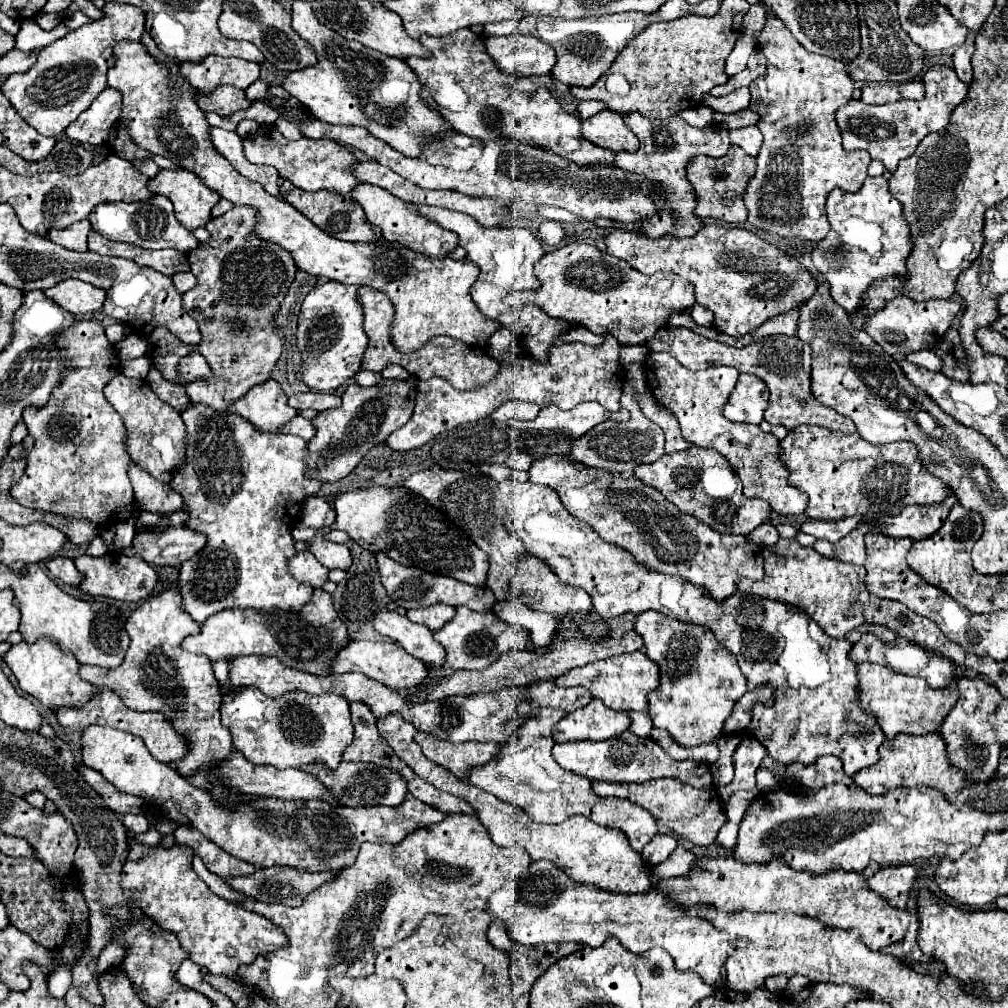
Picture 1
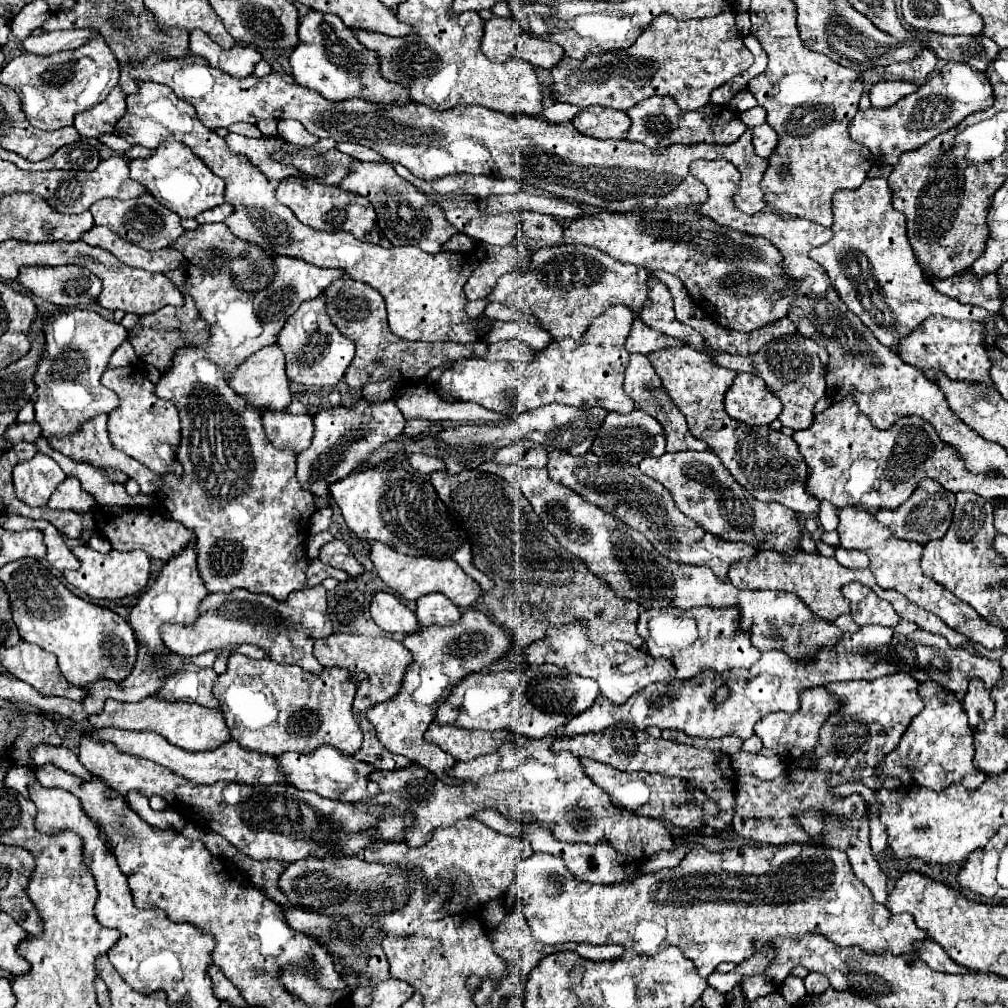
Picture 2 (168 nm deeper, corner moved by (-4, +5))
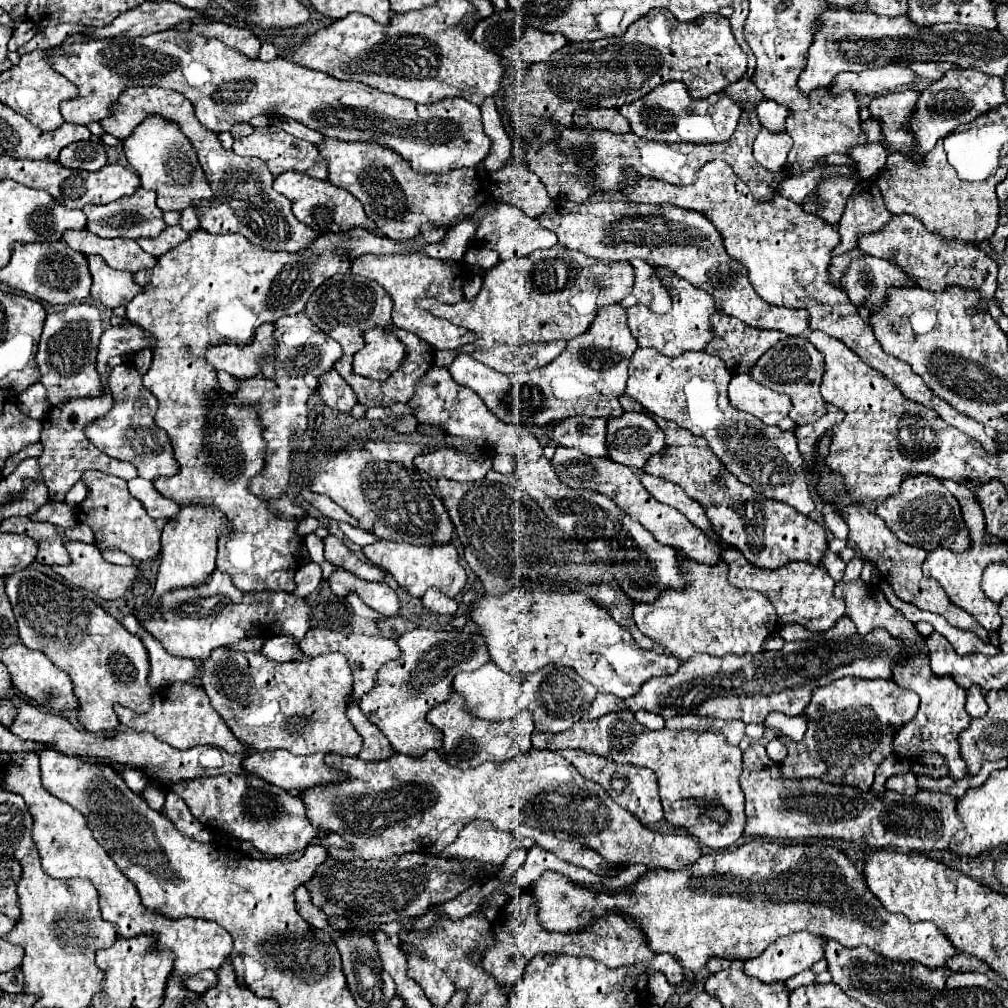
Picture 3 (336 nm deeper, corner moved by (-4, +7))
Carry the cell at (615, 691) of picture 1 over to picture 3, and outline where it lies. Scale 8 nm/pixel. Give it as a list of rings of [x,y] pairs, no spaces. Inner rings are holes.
[[[513,589],[505,595],[485,595],[481,601],[473,603],[471,619],[481,627],[481,633],[487,639],[487,649],[491,661],[497,663],[503,671],[521,675],[541,669],[547,663],[567,665],[575,669],[585,681],[593,683],[597,691],[615,695],[619,699],[633,697],[645,681],[651,677],[663,677],[677,671],[679,661],[671,655],[659,655],[655,651],[641,649],[627,629],[617,625],[613,617],[593,603],[585,593],[533,593],[527,589]]]

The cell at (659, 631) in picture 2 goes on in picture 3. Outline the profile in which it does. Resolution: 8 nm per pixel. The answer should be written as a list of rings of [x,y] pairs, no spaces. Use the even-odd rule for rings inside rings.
[[[689,561],[687,567],[689,567],[687,581],[691,581],[691,585],[687,585],[687,589],[683,589],[683,591],[669,589],[667,593],[663,593],[663,597],[659,597],[659,601],[653,601],[651,605],[647,605],[647,603],[635,605],[633,619],[635,619],[635,625],[639,627],[639,631],[643,635],[647,635],[649,639],[653,639],[657,645],[661,645],[667,653],[671,653],[679,661],[689,661],[697,653],[707,653],[713,657],[725,657],[729,653],[739,655],[739,657],[759,653],[763,649],[767,635],[771,635],[777,627],[777,613],[775,613],[775,607],[771,605],[771,601],[767,597],[763,597],[763,593],[759,593],[759,591],[737,589],[737,587],[729,585],[727,565],[723,561],[719,561],[719,565],[701,565],[701,563]]]

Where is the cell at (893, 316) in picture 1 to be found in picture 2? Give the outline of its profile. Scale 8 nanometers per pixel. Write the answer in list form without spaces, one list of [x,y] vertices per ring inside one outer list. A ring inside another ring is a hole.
[[[865,179],[859,189],[837,191],[833,195],[833,213],[833,239],[809,255],[827,271],[849,311],[873,331],[881,345],[893,349],[901,337],[935,313],[957,321],[995,319],[995,315],[979,307],[963,305],[933,289],[909,245],[905,215],[891,205],[891,189],[885,179]]]

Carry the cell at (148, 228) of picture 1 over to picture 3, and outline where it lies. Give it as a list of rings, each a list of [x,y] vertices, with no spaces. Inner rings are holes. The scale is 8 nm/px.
[[[137,189],[133,195],[123,197],[119,201],[107,203],[107,205],[87,205],[83,207],[85,215],[87,215],[87,229],[93,231],[99,237],[127,237],[127,239],[153,239],[159,233],[163,233],[163,229],[167,227],[163,221],[163,211],[155,205],[155,193],[145,191],[145,189]]]

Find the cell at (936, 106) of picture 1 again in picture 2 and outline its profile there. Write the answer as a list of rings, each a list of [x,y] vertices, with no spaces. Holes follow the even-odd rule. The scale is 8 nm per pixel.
[[[949,61],[941,67],[937,75],[933,75],[923,87],[919,87],[917,93],[903,97],[893,107],[889,109],[871,107],[867,111],[859,111],[849,125],[849,133],[853,141],[869,147],[875,159],[883,159],[879,163],[895,165],[901,153],[919,149],[939,133],[957,127],[967,115],[991,107],[993,101],[995,101],[993,87],[985,73],[967,67],[965,63]]]

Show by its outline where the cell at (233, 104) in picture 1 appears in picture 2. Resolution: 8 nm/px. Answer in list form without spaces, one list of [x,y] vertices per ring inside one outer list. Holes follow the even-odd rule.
[[[187,53],[187,57],[179,59],[163,59],[163,55],[149,55],[143,63],[119,63],[121,67],[121,77],[117,87],[107,95],[107,99],[91,111],[75,115],[73,127],[83,135],[83,137],[99,137],[101,133],[113,133],[115,123],[127,112],[126,97],[135,93],[139,89],[139,81],[155,81],[161,85],[169,85],[179,99],[189,101],[195,109],[197,115],[211,131],[217,131],[219,127],[229,127],[231,123],[257,123],[261,119],[297,119],[303,123],[303,127],[321,137],[321,139],[335,139],[335,141],[351,141],[359,143],[363,147],[369,147],[383,155],[385,159],[393,163],[401,163],[407,167],[415,177],[423,181],[435,181],[445,175],[455,175],[455,173],[471,173],[471,175],[489,175],[489,177],[513,177],[521,181],[525,187],[539,187],[545,193],[561,199],[569,199],[575,203],[589,203],[599,209],[607,211],[639,211],[639,209],[657,209],[665,207],[671,209],[675,205],[683,207],[693,207],[697,203],[703,203],[707,199],[707,189],[701,181],[697,181],[689,173],[689,163],[695,159],[725,159],[733,163],[739,173],[741,173],[741,183],[739,183],[739,193],[735,195],[735,205],[743,213],[755,213],[763,211],[767,207],[763,189],[761,189],[761,179],[769,163],[761,157],[755,155],[753,145],[751,145],[751,129],[747,129],[735,143],[731,145],[707,145],[707,143],[695,143],[695,145],[671,145],[665,149],[649,149],[641,143],[631,143],[627,139],[615,139],[615,141],[599,141],[593,137],[585,137],[583,133],[575,131],[573,123],[543,123],[537,121],[529,115],[521,117],[507,117],[499,111],[491,111],[485,107],[453,107],[447,111],[433,111],[429,107],[423,107],[415,101],[397,105],[397,103],[371,103],[369,99],[343,99],[339,103],[331,103],[329,99],[323,99],[317,91],[311,91],[307,87],[299,87],[295,79],[291,79],[289,73],[283,71],[271,71],[267,77],[233,77],[227,75],[225,71],[213,69],[205,59],[199,55]]]

